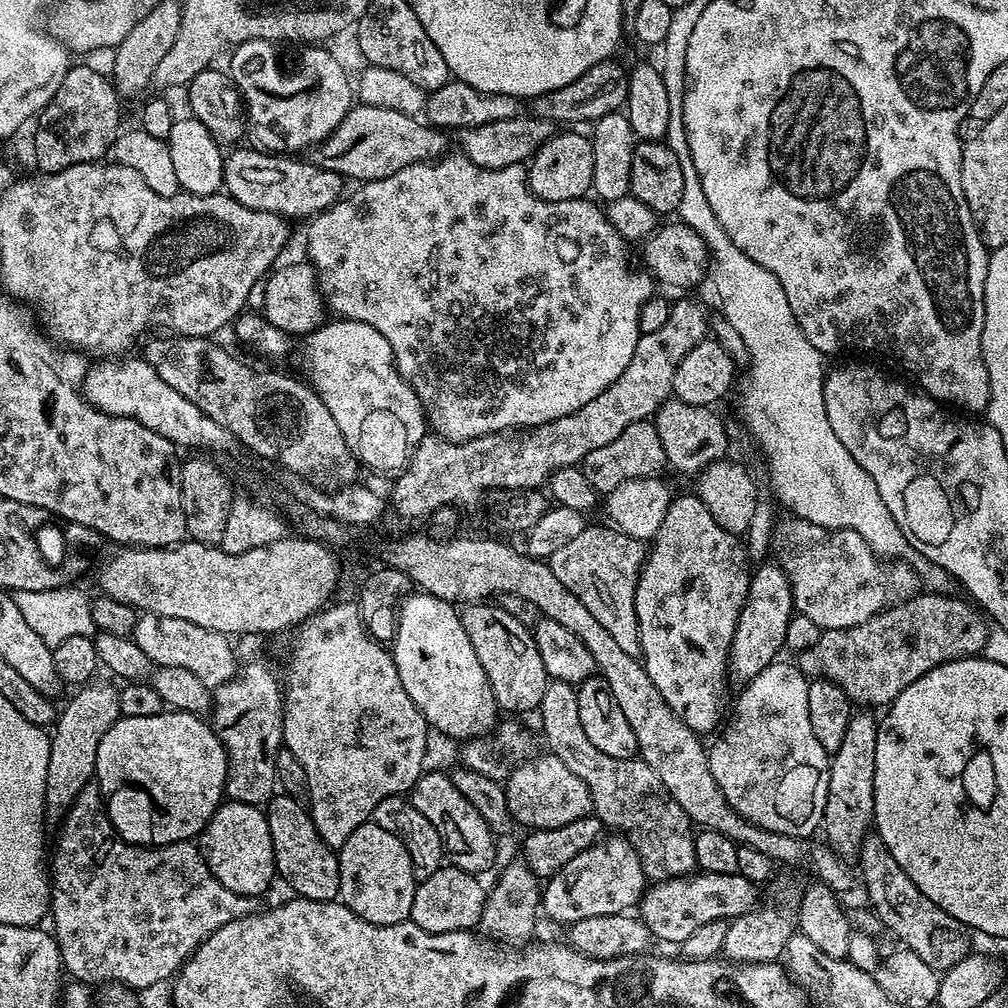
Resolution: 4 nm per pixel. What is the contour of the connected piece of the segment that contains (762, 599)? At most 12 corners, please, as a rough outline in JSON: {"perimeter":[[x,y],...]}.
{"perimeter":[[779,563],[755,569],[728,655],[740,686],[785,651],[794,614]]}

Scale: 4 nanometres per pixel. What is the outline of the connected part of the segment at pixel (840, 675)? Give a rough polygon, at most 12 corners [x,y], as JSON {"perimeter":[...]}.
{"perimeter":[[924,590],[797,655],[853,705],[887,706],[976,658],[989,621]]}

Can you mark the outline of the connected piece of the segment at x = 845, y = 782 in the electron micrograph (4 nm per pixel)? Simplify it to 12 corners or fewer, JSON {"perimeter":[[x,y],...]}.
{"perimeter":[[852,715],[831,753],[822,832],[845,862],[874,824],[878,720]]}

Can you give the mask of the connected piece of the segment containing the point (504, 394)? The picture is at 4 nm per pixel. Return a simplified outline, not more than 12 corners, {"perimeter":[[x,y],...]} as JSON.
{"perimeter":[[462,154],[311,217],[327,311],[427,427],[537,428],[630,366],[591,199]]}

